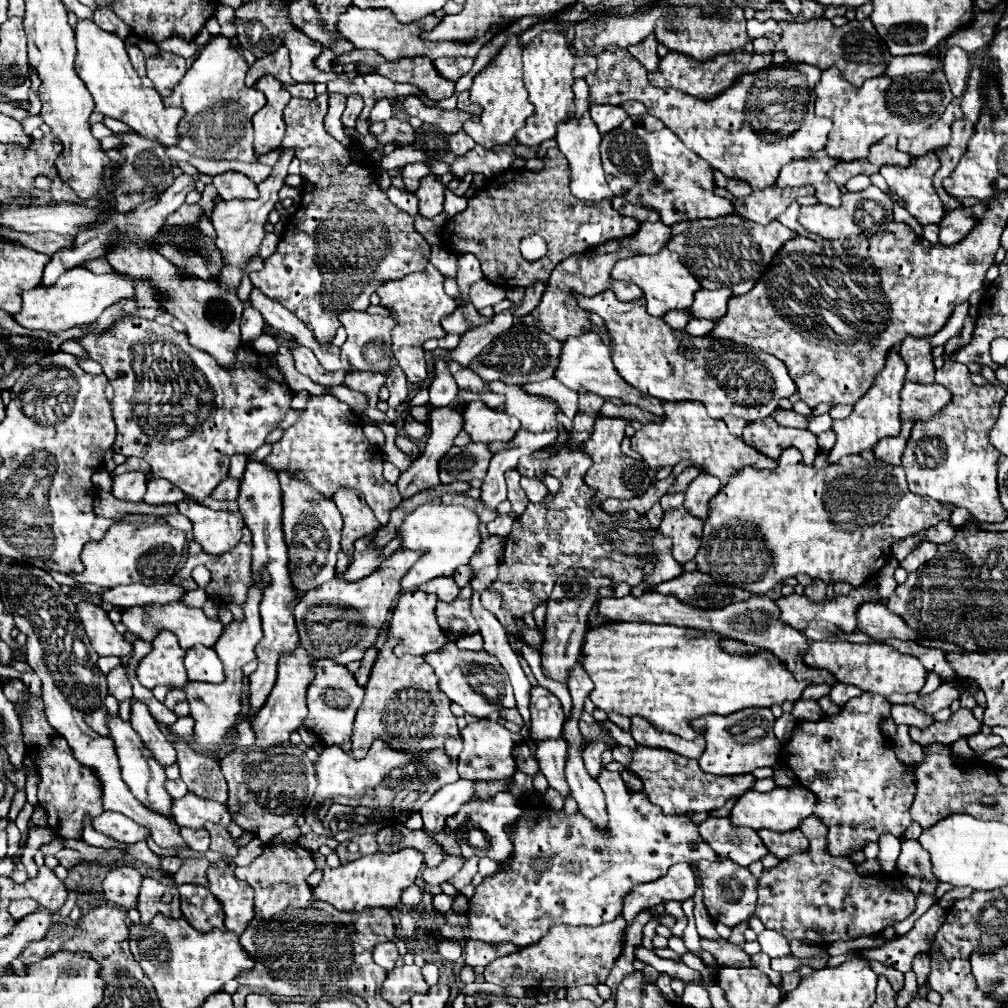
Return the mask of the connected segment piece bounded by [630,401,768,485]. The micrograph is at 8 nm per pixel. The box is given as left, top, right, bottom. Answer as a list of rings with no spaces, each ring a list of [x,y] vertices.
[[[662,401],[662,405],[666,411],[664,421],[644,423],[642,429],[636,431],[630,439],[632,449],[642,455],[644,463],[652,471],[674,467],[680,461],[690,461],[726,485],[730,477],[736,475],[742,467],[752,465],[756,469],[768,469],[768,457],[746,445],[740,437],[730,435],[726,423],[722,419],[712,419],[700,401]]]

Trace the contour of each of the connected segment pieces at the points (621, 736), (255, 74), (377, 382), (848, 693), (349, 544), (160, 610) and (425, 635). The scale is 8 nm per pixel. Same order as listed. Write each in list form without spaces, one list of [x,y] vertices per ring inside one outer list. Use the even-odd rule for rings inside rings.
[[[604,721],[602,725],[610,731],[610,735],[614,737],[614,741],[616,741],[618,745],[628,745],[630,749],[632,749],[632,747],[636,747],[636,741],[632,739],[632,735],[630,735],[630,733],[626,733],[626,731],[622,731],[618,725],[614,725],[614,723],[610,723],[610,721]]]
[[[280,47],[278,51],[262,57],[262,59],[256,59],[254,65],[250,65],[248,69],[248,75],[246,75],[246,85],[248,87],[254,87],[254,83],[258,81],[260,75],[274,75],[278,77],[282,83],[286,85],[292,85],[292,77],[288,73],[288,65],[290,65],[290,59],[288,59],[288,49]]]
[[[352,371],[346,375],[344,385],[360,391],[368,397],[368,405],[378,403],[378,389],[384,385],[384,373],[364,373],[364,371]]]
[[[836,683],[830,691],[830,701],[838,707],[842,707],[848,699],[852,697],[858,697],[858,693],[862,693],[860,689],[856,689],[854,685],[844,685],[844,683]]]
[[[340,487],[334,493],[332,499],[334,499],[334,503],[336,503],[336,507],[338,507],[338,511],[342,513],[342,519],[344,519],[340,545],[348,553],[348,557],[352,561],[354,541],[360,539],[360,537],[370,535],[372,531],[376,531],[380,527],[380,523],[376,521],[372,509],[368,507],[364,497],[356,489]]]
[[[180,601],[168,603],[168,605],[142,605],[142,607],[136,605],[132,609],[120,609],[120,613],[122,613],[122,623],[126,625],[128,633],[132,633],[144,641],[152,641],[152,637],[156,637],[158,631],[168,629],[178,637],[178,643],[182,649],[190,649],[196,643],[204,643],[206,647],[212,647],[224,629],[224,625],[220,621],[208,619],[202,609],[182,605]]]
[[[408,591],[408,593],[400,595],[398,605],[394,607],[394,613],[392,613],[392,623],[388,627],[388,639],[398,641],[398,645],[394,647],[394,653],[398,657],[402,657],[406,653],[424,655],[424,653],[440,649],[446,643],[446,635],[442,633],[440,625],[436,623],[436,615],[434,615],[436,601],[438,601],[436,595],[428,595],[424,591]]]

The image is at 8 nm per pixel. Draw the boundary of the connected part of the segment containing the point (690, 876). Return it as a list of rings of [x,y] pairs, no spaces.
[[[688,863],[672,865],[672,869],[664,877],[660,877],[660,881],[638,885],[636,889],[632,889],[632,893],[628,893],[628,901],[624,901],[622,917],[626,921],[626,929],[646,907],[652,907],[660,901],[684,901],[688,897],[694,897],[694,885],[696,879]]]

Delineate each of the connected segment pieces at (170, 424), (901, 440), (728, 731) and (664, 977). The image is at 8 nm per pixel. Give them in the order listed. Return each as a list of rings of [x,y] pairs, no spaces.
[[[130,315],[118,319],[102,333],[84,335],[78,343],[102,365],[104,375],[114,387],[112,415],[116,421],[116,441],[112,449],[126,457],[148,461],[152,467],[150,477],[168,479],[194,499],[208,497],[212,489],[226,479],[230,457],[236,453],[252,455],[290,409],[292,395],[282,373],[270,357],[248,349],[248,345],[238,349],[236,369],[228,373],[220,369],[208,353],[192,349],[184,333],[176,333],[170,325],[158,325],[156,321]]]
[[[906,421],[902,423],[902,431],[898,437],[888,437],[888,441],[880,441],[880,445],[876,445],[874,449],[876,459],[890,463],[890,465],[900,465],[900,457],[910,439],[910,429],[912,429],[912,421]]]
[[[768,707],[742,709],[726,717],[722,715],[698,717],[690,725],[696,731],[700,731],[700,735],[706,739],[704,755],[698,761],[700,769],[712,775],[740,775],[740,773],[752,773],[758,767],[774,767],[778,763],[782,749],[780,741],[774,735],[774,723],[776,717]]]
[[[660,973],[660,975],[658,975],[658,979],[656,979],[656,985],[660,987],[660,991],[664,991],[664,995],[668,997],[668,1001],[672,1001],[672,1003],[674,1003],[676,995],[674,995],[674,991],[672,991],[670,983],[672,983],[672,975],[668,975],[668,973]]]

